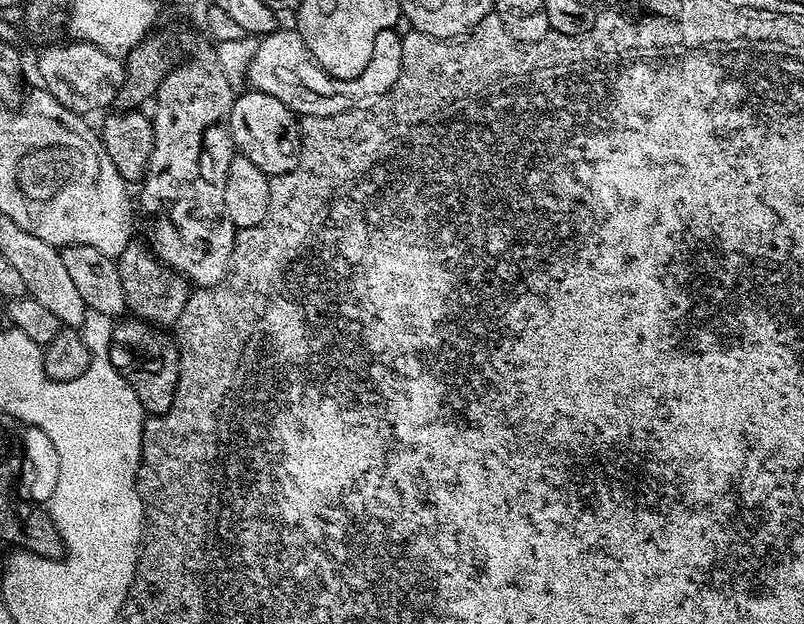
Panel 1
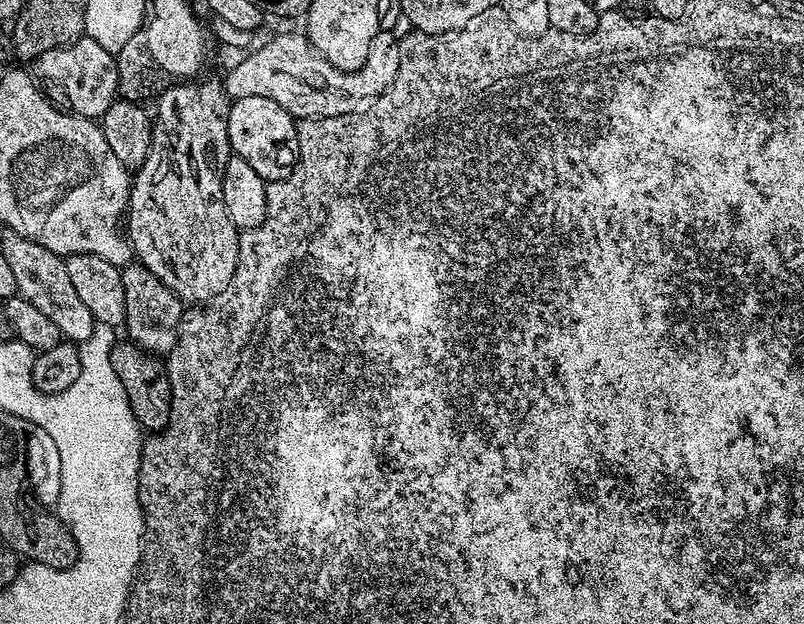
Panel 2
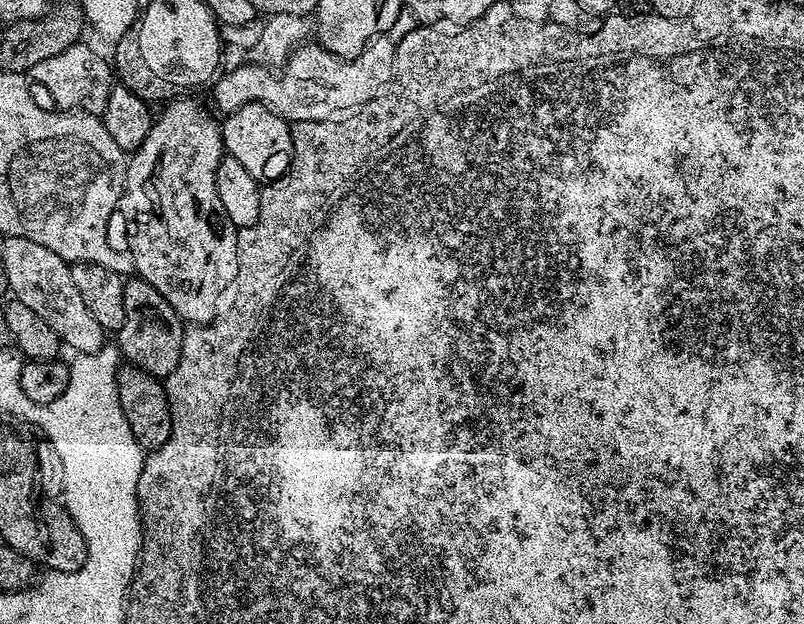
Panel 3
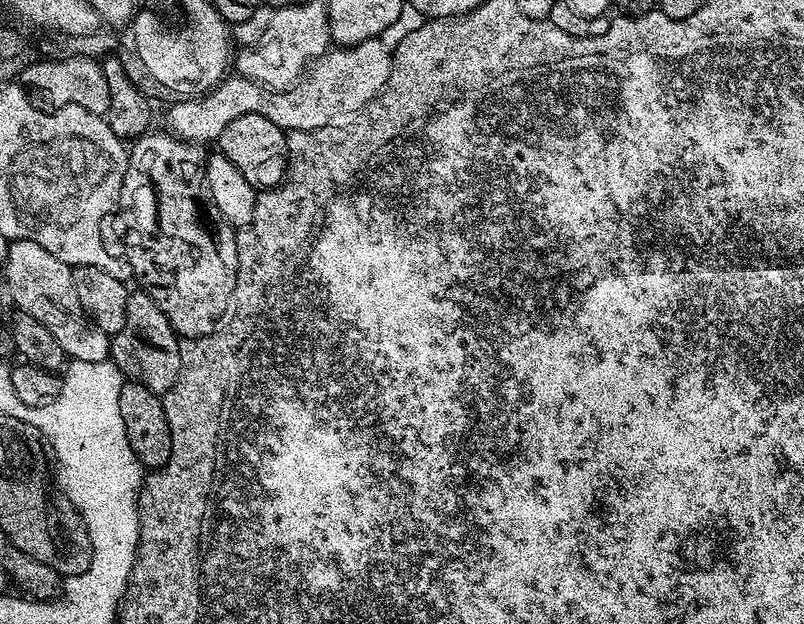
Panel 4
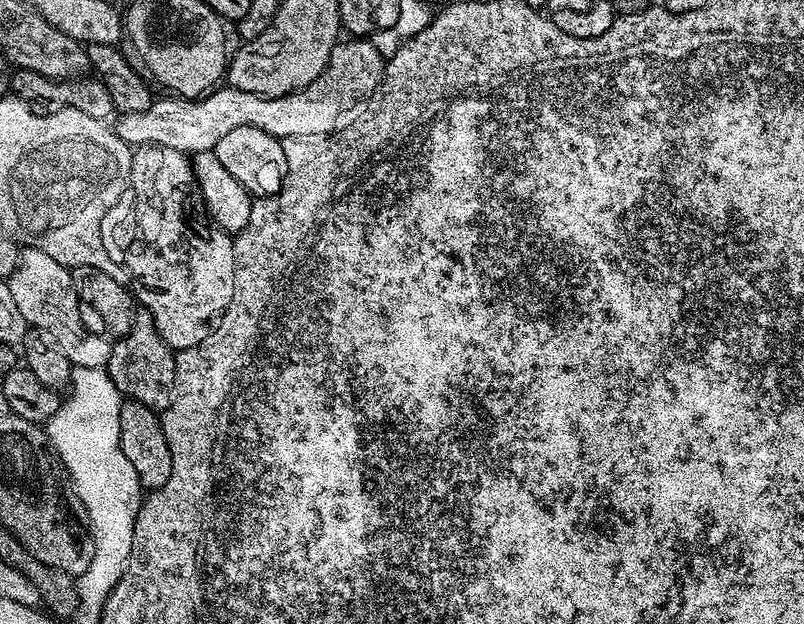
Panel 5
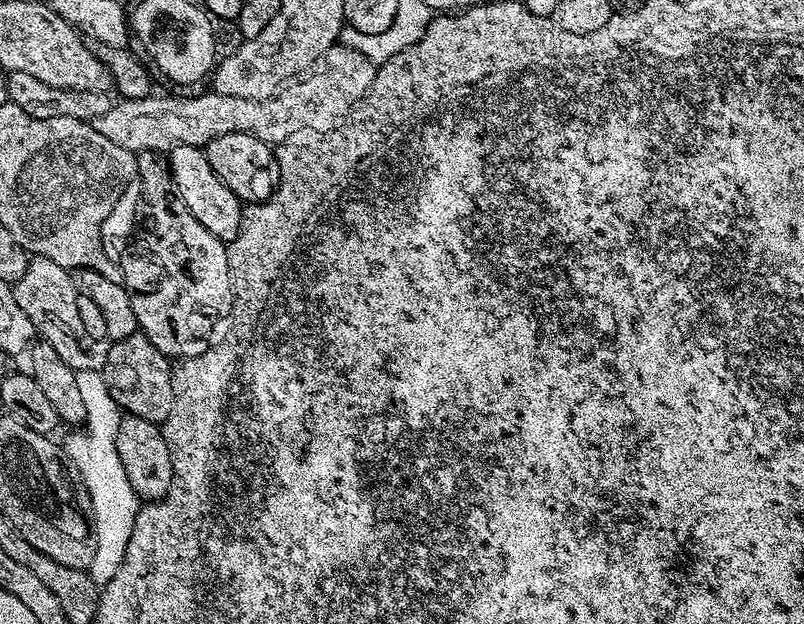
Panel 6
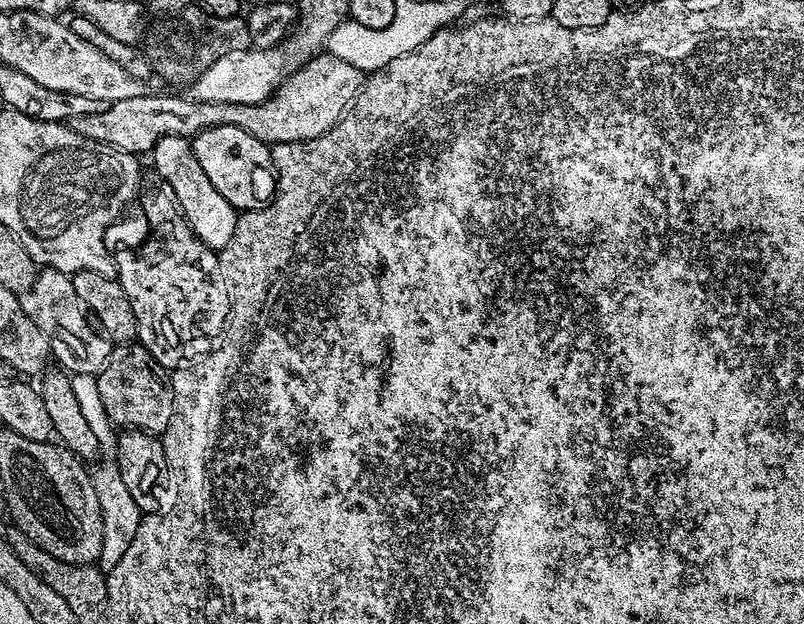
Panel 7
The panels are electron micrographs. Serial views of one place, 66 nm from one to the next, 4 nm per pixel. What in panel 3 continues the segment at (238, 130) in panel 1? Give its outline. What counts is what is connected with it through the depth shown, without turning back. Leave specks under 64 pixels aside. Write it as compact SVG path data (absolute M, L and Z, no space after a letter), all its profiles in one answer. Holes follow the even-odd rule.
M247 104L238 110L227 113L223 119L220 136L224 140L225 153L238 158L238 163L255 180L271 182L288 173L288 167L292 164L292 130L289 121L279 116L274 110L267 108L264 104Z

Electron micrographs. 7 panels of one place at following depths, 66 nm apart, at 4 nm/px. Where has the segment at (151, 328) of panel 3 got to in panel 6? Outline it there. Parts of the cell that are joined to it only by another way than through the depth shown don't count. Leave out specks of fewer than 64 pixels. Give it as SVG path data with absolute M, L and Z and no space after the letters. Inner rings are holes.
M137 332L129 338L113 341L107 352L107 362L102 369L105 384L121 411L126 414L136 415L148 422L163 423L170 414L172 405L172 373L170 371L169 357L163 356L161 351L144 333Z

